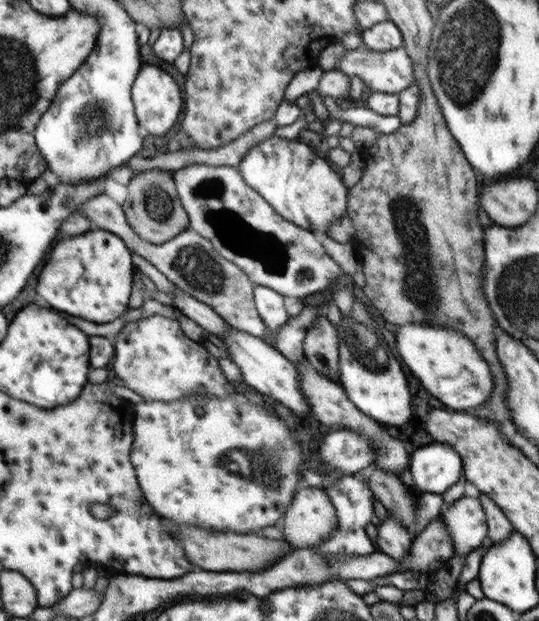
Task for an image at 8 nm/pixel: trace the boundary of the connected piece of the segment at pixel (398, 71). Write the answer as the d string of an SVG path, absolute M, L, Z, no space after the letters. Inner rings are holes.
M403 47L385 52L347 49L336 70L359 76L369 92L395 94L415 83L414 62Z

